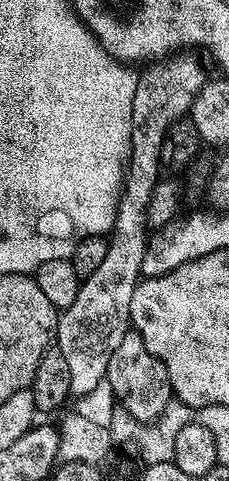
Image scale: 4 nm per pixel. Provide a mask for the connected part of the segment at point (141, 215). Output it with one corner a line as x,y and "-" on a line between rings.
173,54
168,58
158,59
150,63
144,73
138,75
135,86
135,102
131,102
131,150
129,163
125,174
125,186
121,189
121,202
117,207
117,217
113,223
113,231
108,237
109,249
103,258
99,270
95,274
84,277
79,294
75,294
75,302
67,306
57,317
57,331
55,333
55,347
61,351
63,358
67,358
67,370
71,373
71,393
80,394
94,389
95,384
105,379
107,366
111,362
111,354
119,342
123,342
125,335
131,330
131,294
135,286
142,279
141,267
147,229
145,226
145,211
147,201
151,198
151,190
155,190
157,181
162,175
161,147
167,130
175,121
182,119
192,106
194,98
205,84
207,73
201,69
197,60
192,60
185,54

